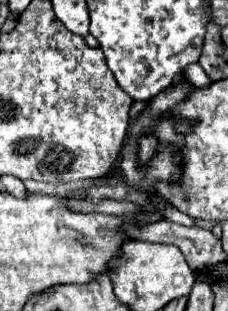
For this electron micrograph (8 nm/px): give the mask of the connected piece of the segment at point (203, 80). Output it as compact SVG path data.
M199 63L189 65L189 67L183 71L183 75L185 75L185 79L187 79L189 83L193 83L193 87L197 87L197 89L207 87L207 83L211 81L211 79L207 79L207 75L205 75L205 71L201 69Z

